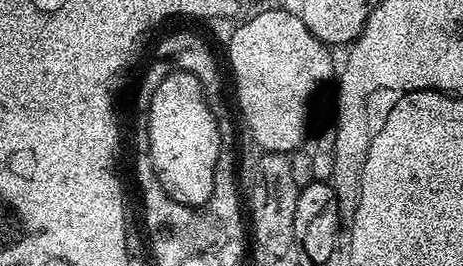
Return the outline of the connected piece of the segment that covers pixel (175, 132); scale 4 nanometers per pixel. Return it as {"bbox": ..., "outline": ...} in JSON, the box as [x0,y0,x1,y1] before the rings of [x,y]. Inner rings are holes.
{"bbox":[148,69,221,208],"outline":[[[172,69],[158,85],[148,110],[149,152],[161,187],[183,206],[202,208],[207,205],[215,183],[221,136],[218,124],[203,95],[202,84],[187,71]]]}

